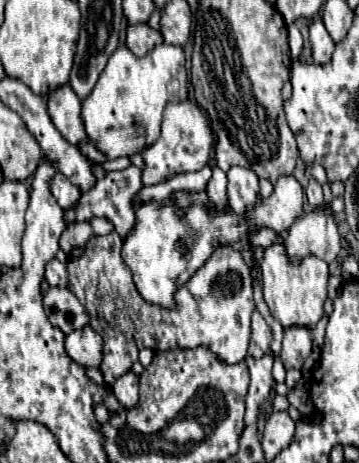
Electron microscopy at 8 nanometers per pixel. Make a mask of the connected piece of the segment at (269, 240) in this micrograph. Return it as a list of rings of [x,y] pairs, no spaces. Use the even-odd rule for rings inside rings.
[[[261,228],[261,232],[253,232],[253,234],[249,236],[249,240],[251,240],[251,246],[253,246],[253,248],[267,248],[267,246],[271,246],[273,242],[279,242],[281,236],[279,236],[277,232],[269,230],[269,228]]]

